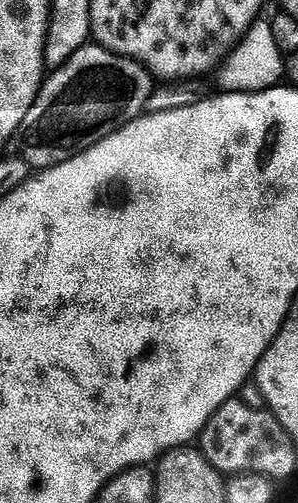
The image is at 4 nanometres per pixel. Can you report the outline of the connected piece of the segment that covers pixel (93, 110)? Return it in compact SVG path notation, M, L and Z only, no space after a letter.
M87 62L82 63L74 71L72 68L54 68L45 77L45 83L41 85L39 94L31 106L23 125L23 137L25 136L25 151L23 156L34 169L44 170L54 168L103 142L111 134L115 134L123 126L136 120L150 107L151 101L139 92L137 84L131 84L127 76L113 74L113 66L94 66L91 68Z

